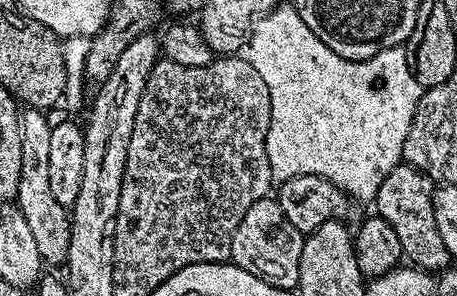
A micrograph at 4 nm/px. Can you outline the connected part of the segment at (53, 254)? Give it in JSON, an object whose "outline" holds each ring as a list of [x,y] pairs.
{"outline":[[[35,108],[23,111],[20,135],[22,136],[22,172],[20,183],[16,193],[19,213],[23,214],[26,224],[30,224],[30,232],[38,243],[38,252],[45,263],[52,266],[63,267],[68,261],[68,249],[70,248],[70,232],[72,231],[72,220],[69,207],[58,204],[50,188],[50,132],[53,128],[51,121],[47,122],[45,115]]]}

